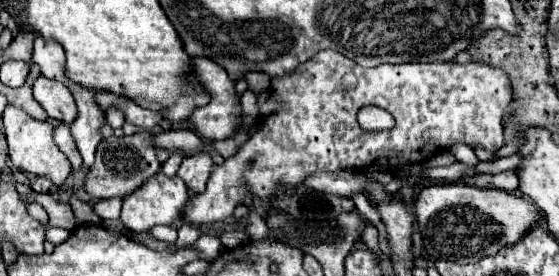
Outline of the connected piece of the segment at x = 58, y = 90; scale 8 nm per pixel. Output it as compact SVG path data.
M40 77L34 83L34 99L46 109L50 119L72 125L74 119L78 117L74 97L72 97L72 93L68 91L68 87L64 83Z

